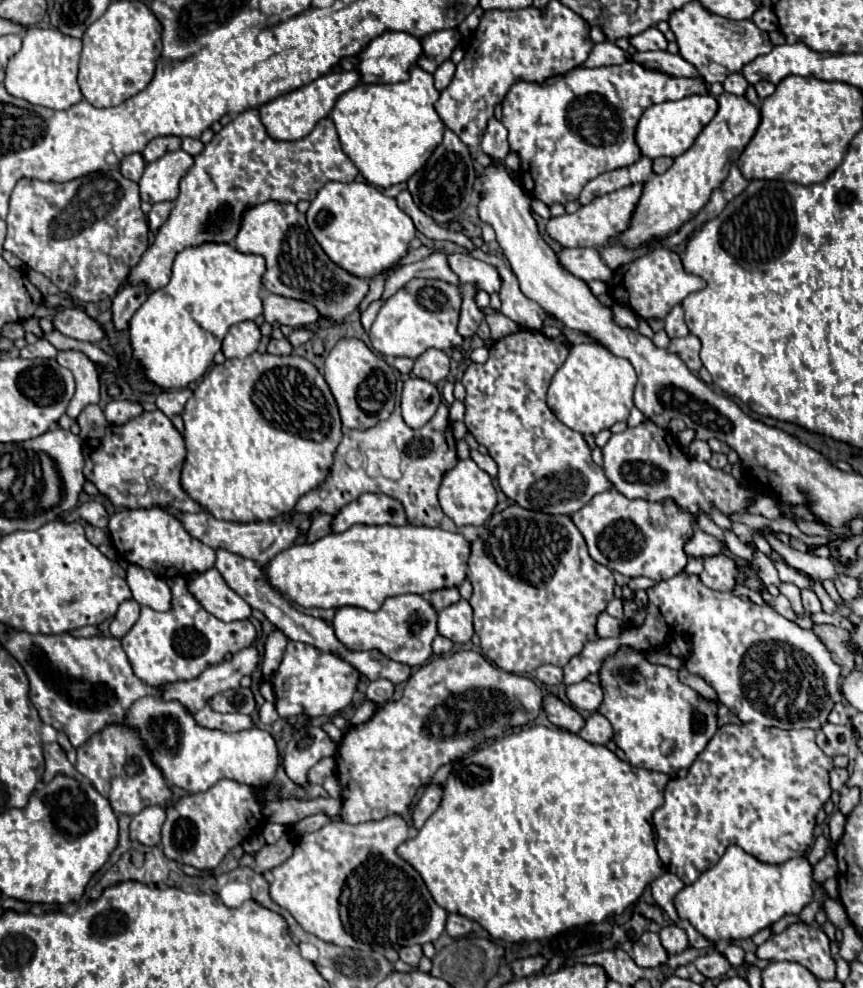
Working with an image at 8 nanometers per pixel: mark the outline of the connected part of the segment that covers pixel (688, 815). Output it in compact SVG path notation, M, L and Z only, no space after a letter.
M728 724L728 726L718 728L714 738L708 742L706 750L700 752L700 756L690 766L688 774L684 778L672 778L666 784L664 806L660 806L654 812L654 826L656 826L656 832L658 832L656 850L658 850L660 860L664 862L664 868L668 872L676 874L684 884L692 884L702 872L712 868L722 858L726 848L732 846L732 844L740 846L744 852L748 852L750 856L754 856L754 858L758 858L760 862L766 862L766 864L784 864L784 862L788 862L792 858L804 856L810 850L810 846L814 844L814 826L816 826L814 824L814 816L824 806L824 802L830 798L830 792L832 792L830 784L828 784L830 768L834 768L832 758L824 756L824 752L814 742L814 732L808 730L808 728L804 732L792 732L792 730L780 730L780 728L764 728L760 724Z

